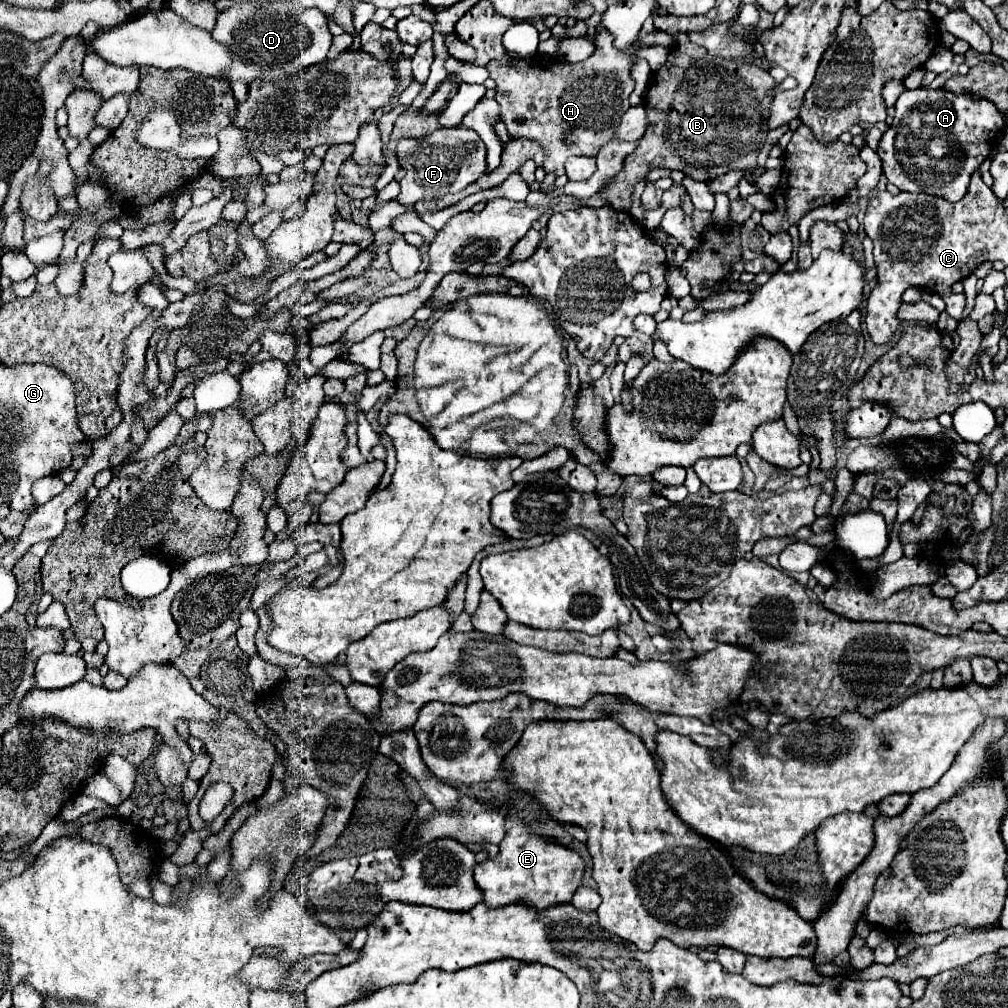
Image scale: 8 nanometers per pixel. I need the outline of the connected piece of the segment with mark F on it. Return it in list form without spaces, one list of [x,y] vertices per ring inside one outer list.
[[[440,128],[422,138],[402,138],[396,144],[396,158],[400,168],[406,170],[400,180],[402,192],[396,198],[400,204],[416,204],[420,198],[432,200],[460,192],[486,172],[486,146],[470,128]]]

